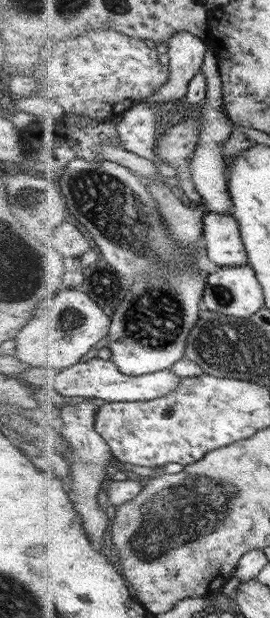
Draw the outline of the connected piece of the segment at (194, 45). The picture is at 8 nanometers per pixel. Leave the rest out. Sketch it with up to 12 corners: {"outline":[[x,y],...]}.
{"outline":[[178,32],[167,44],[171,80],[143,104],[161,110],[189,95],[203,70],[207,40]]}

